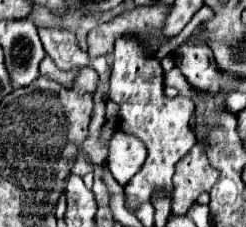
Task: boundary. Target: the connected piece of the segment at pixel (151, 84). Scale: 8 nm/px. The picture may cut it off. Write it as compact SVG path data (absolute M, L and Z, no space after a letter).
M150 30L144 34L120 36L116 40L114 52L112 52L114 62L112 62L108 98L120 106L122 130L138 136L148 148L148 158L146 158L144 166L124 188L128 210L138 208L142 202L150 202L154 190L172 194L174 166L196 144L194 132L188 126L188 122L194 114L194 104L188 96L184 96L184 98L166 98L164 96L162 66L160 66L160 60L156 58L156 52L148 46L148 42L152 42L152 38L156 38L156 30Z

